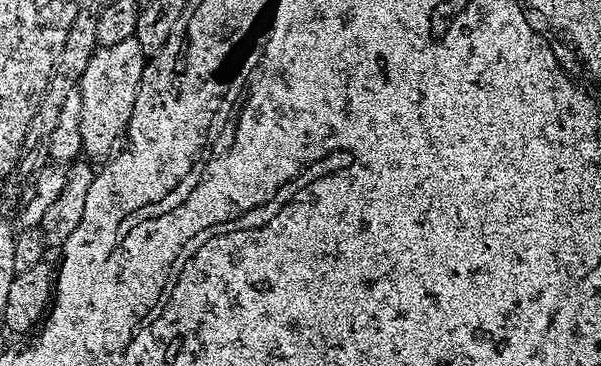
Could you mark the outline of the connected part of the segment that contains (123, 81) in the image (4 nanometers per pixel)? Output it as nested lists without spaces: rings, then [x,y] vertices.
[[[133,36],[112,46],[98,46],[95,49],[90,61],[82,68],[82,81],[76,84],[80,90],[80,138],[85,159],[105,162],[115,155],[116,149],[123,143],[148,57],[144,50],[140,50],[140,42]]]

